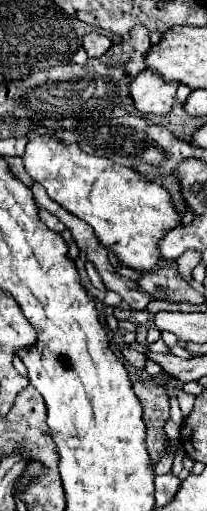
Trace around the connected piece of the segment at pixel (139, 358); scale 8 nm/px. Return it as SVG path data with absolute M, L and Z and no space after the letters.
M125 348L123 352L123 358L133 366L133 368L145 368L145 362L147 362L147 356L143 352L139 352L137 348Z

